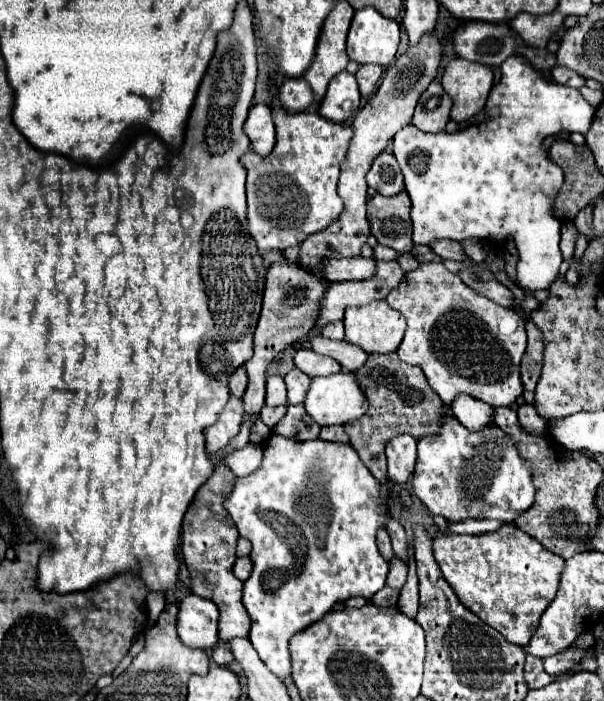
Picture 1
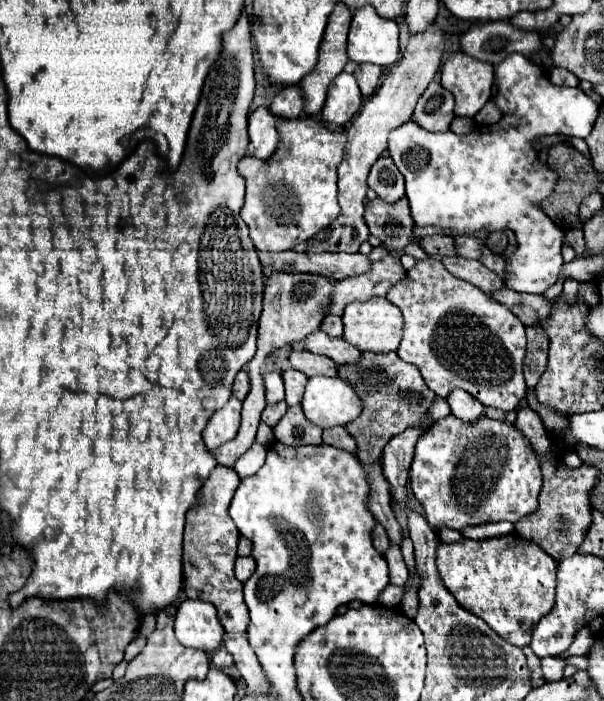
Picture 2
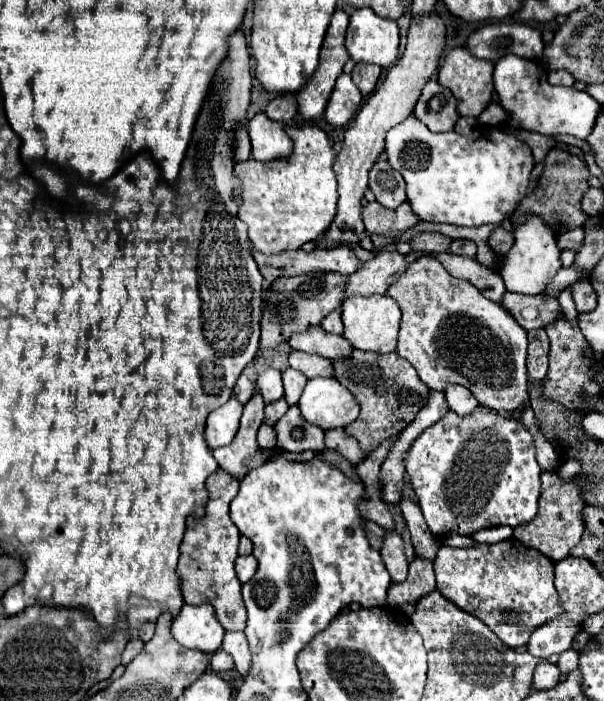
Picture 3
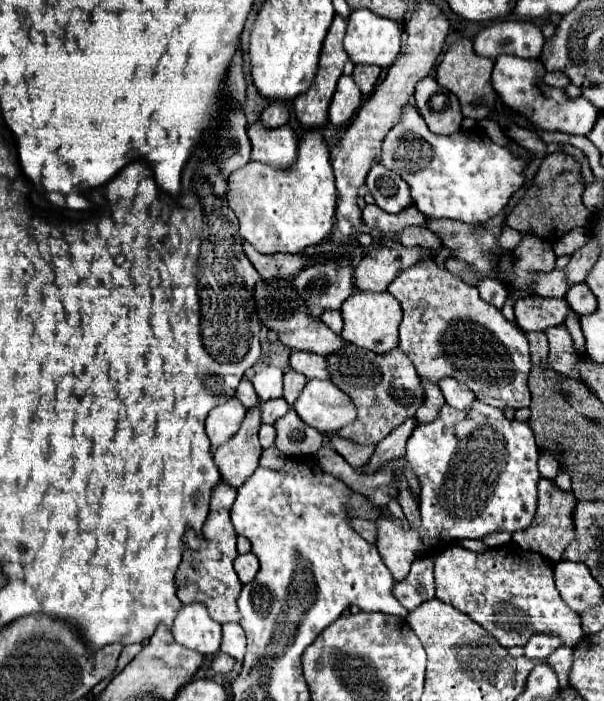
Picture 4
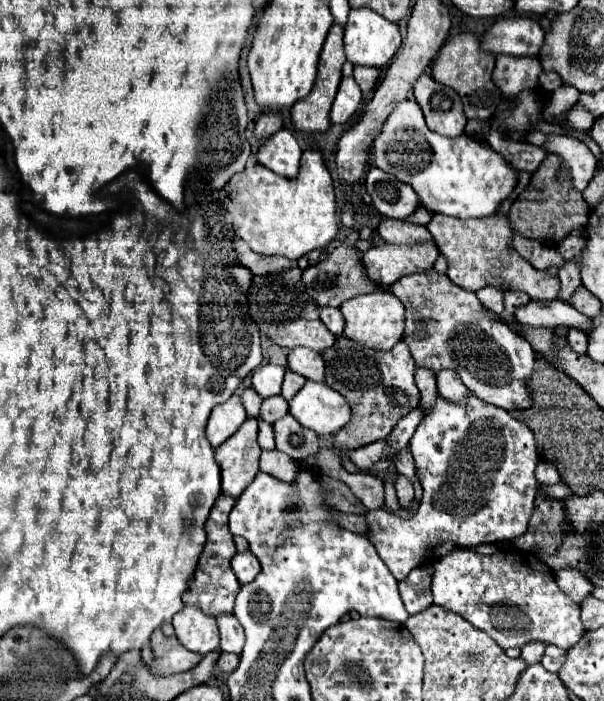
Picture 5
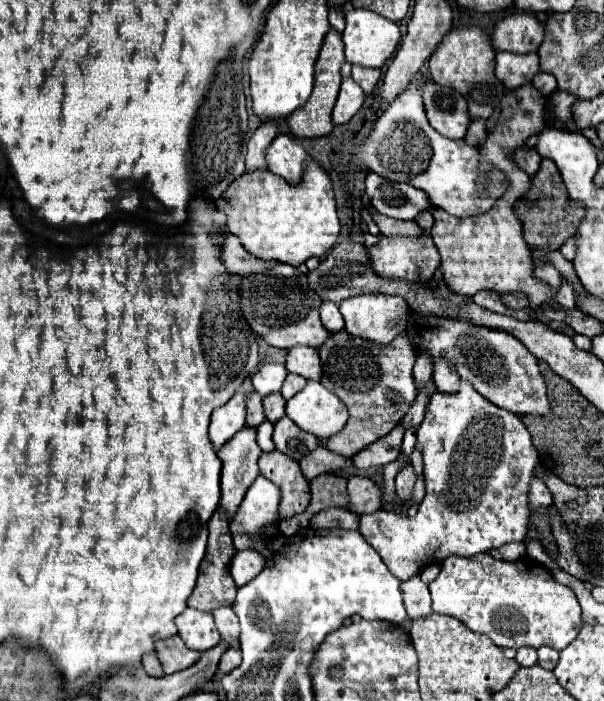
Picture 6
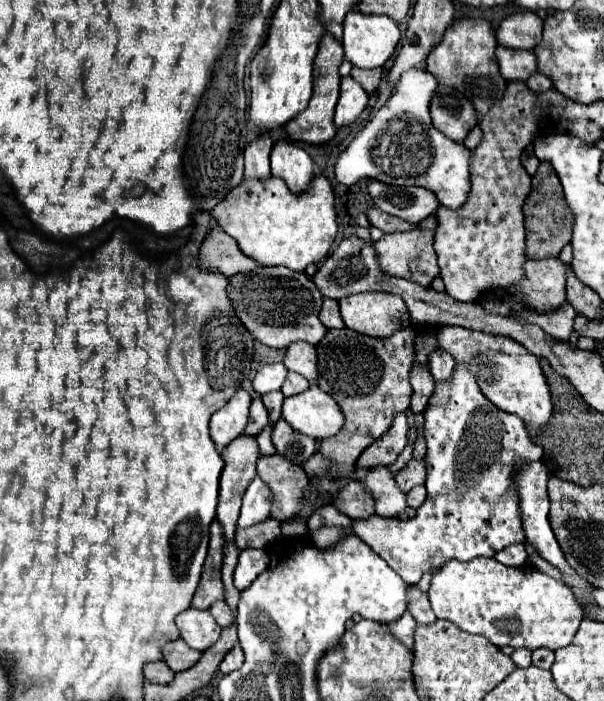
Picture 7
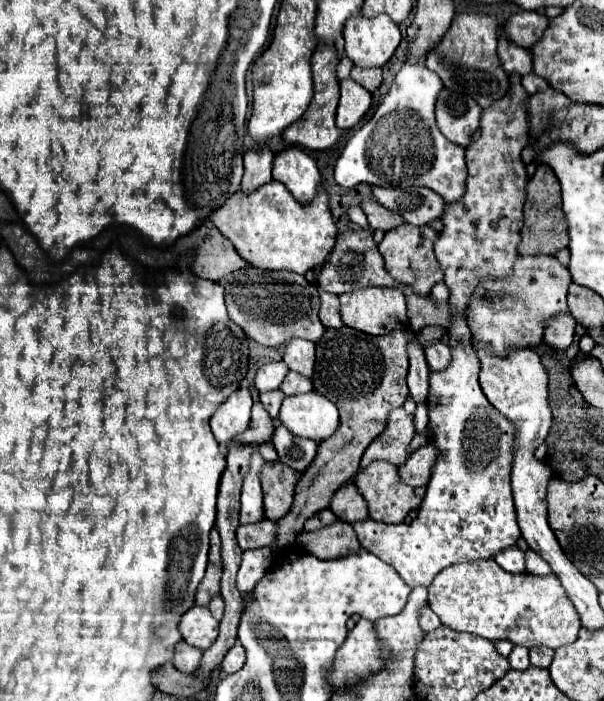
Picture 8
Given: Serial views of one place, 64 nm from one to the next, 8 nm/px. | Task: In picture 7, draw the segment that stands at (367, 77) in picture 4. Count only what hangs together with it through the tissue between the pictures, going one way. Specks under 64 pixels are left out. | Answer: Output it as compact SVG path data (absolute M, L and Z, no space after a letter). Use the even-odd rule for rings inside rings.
M352 68L352 78L366 90L374 92L380 84L382 78L382 68L372 68L372 70L362 70L362 68Z

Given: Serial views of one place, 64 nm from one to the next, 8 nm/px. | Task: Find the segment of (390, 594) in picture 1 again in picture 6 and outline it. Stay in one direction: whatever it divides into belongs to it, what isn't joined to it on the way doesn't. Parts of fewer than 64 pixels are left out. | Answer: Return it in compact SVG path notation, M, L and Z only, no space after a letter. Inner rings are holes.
M420 576L410 578L408 582L402 582L402 594L404 594L404 606L410 618L428 618L432 614L430 606L430 592L428 586L420 580Z

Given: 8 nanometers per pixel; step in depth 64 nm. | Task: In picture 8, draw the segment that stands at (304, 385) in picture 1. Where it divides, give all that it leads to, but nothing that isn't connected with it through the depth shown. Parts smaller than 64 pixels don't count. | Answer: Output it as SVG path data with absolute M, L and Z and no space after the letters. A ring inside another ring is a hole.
M288 372L284 382L280 384L280 390L286 394L286 396L294 396L294 394L304 394L304 392L310 392L312 390L312 382L310 378L304 378L302 374L298 372Z

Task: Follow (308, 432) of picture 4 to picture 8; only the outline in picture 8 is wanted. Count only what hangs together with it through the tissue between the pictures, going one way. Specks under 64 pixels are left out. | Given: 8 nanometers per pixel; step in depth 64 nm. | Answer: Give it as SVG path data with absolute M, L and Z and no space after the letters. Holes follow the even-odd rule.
M278 426L272 444L280 456L280 462L290 466L296 472L304 472L316 456L316 442L308 438L298 438L290 434L284 426Z

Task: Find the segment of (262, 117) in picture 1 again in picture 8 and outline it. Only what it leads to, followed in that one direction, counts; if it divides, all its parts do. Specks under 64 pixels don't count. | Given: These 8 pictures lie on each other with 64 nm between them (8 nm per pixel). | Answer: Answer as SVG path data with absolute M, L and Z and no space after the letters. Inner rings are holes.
M282 150L274 158L272 178L282 182L300 204L310 204L322 186L316 162L302 150Z

